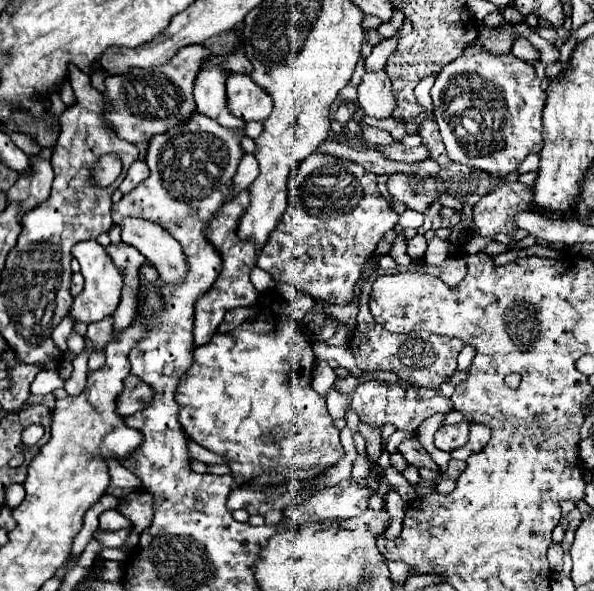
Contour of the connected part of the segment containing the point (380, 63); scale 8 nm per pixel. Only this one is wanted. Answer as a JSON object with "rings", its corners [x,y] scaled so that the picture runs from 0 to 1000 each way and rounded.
{"rings":[[[668,56],[665,63],[658,63],[658,66],[652,66],[652,69],[645,73],[648,80],[631,80],[631,83],[628,83],[628,90],[614,100],[614,117],[618,117],[618,120],[641,120],[641,117],[648,113],[652,96],[662,90],[662,83],[665,83],[665,76],[668,76],[668,63],[672,63],[672,56]]]}

